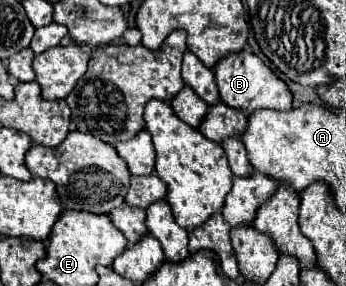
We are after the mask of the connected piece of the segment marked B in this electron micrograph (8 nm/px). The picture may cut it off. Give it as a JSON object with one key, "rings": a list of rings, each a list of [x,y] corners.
{"rings":[[[241,51],[223,57],[215,67],[215,81],[219,87],[219,97],[227,107],[241,109],[245,115],[251,115],[257,109],[275,109],[289,111],[293,109],[293,97],[287,85],[253,53]]]}

